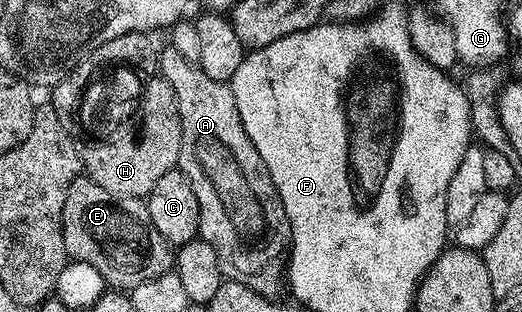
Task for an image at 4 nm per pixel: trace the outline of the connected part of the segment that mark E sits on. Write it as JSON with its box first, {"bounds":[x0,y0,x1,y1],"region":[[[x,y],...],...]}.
{"bounds":[63,177,173,289],"region":[[[86,177],[74,179],[69,185],[63,210],[63,236],[68,256],[93,265],[105,283],[115,289],[136,287],[168,274],[173,267],[173,248],[157,233],[146,202],[113,197],[113,193],[105,193],[101,185]]]}

